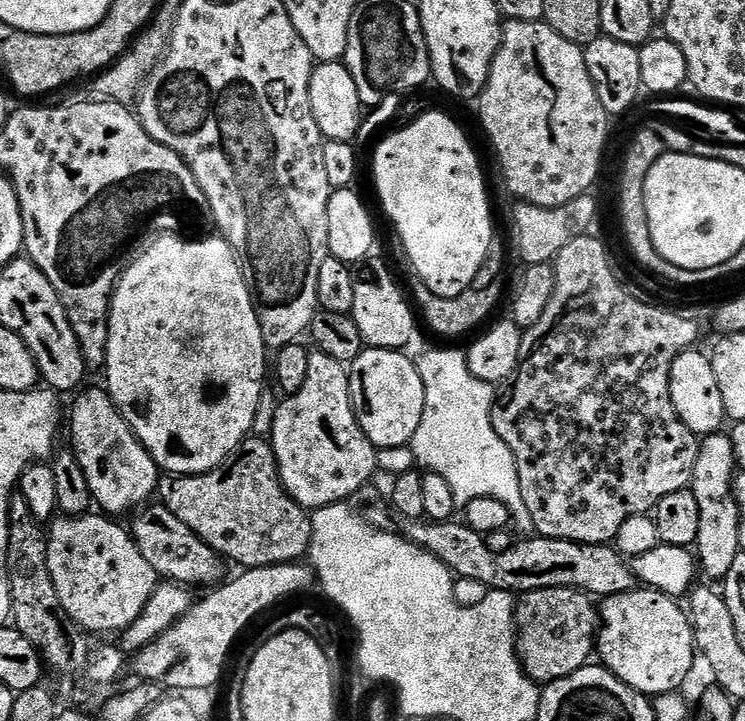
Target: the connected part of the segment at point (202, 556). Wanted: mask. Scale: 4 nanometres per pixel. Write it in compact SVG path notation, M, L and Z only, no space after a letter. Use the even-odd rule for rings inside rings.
M152 503L141 507L131 517L133 520L132 524L130 523L130 531L138 550L142 550L142 558L146 558L146 562L150 562L150 566L154 566L157 577L185 586L193 586L192 584L219 585L225 579L225 557L214 551L204 540L199 540L190 530L190 526L186 526L186 522L174 518L174 514L170 514L170 510L163 504Z

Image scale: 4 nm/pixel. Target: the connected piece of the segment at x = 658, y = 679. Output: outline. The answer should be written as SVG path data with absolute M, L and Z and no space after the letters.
M637 587L631 592L607 597L598 608L598 660L611 670L626 686L638 690L649 698L665 696L668 692L680 692L692 672L692 663L697 663L696 634L688 620L688 613L680 608L673 597L655 592L652 588Z

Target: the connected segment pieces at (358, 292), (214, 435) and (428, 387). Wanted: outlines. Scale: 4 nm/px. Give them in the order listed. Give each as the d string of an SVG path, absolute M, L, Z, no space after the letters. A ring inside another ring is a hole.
M367 258L351 265L354 278L354 306L350 313L352 321L358 326L358 330L362 330L362 338L367 347L407 349L407 344L416 332L417 313L405 289L396 285L391 270L382 261L374 259Z
M216 234L197 244L180 244L177 248L148 248L138 256L120 273L120 279L112 291L112 305L108 308L108 349L104 352L104 372L108 375L106 391L116 404L116 409L124 415L124 421L130 425L132 433L140 439L144 449L165 473L202 476L217 468L243 440L249 439L258 413L259 399L266 390L264 379L270 376L270 352L264 346L262 326L258 322L258 314L252 301L252 289L244 280L234 250Z
M436 348L433 352L424 352L416 360L416 369L422 374L422 386L426 390L422 423L411 442L419 467L439 472L448 482L458 506L467 506L478 498L497 500L508 508L517 533L531 533L532 519L526 502L522 502L514 454L498 438L492 425L493 385L470 374L467 355L461 349L459 352L456 348Z

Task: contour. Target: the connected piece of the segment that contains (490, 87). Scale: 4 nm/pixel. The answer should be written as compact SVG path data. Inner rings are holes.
M510 20L510 21L507 21L507 23L505 23L505 24L504 24L504 33L503 33L503 34L502 34L502 38L501 38L501 39L500 39L500 45L499 45L499 46L498 46L498 54L497 54L497 55L496 55L496 57L495 57L495 58L494 58L494 62L493 62L493 63L492 63L492 65L491 65L491 66L490 66L490 74L489 74L489 75L488 75L488 81L487 81L487 82L486 82L486 86L485 86L485 87L484 87L484 90L483 90L483 92L481 92L481 93L480 93L480 95L479 95L479 97L478 97L478 105L479 105L479 104L480 104L480 120L481 120L481 122L482 122L482 123L484 123L484 128L485 128L485 130L486 130L486 131L488 131L488 136L489 136L489 138L490 138L490 139L492 139L492 144L493 144L493 146L494 146L494 147L496 147L496 156L497 156L497 158L498 158L498 159L500 159L500 160L504 160L504 159L506 159L506 158L507 158L507 156L508 156L508 136L524 136L524 160L504 160L504 161L502 161L502 162L501 162L501 164L500 164L500 168L501 168L501 170L502 170L502 171L504 171L504 180L505 180L505 182L506 182L506 183L508 183L508 188L509 188L509 190L510 190L510 191L512 191L512 192L513 192L513 194L514 194L514 195L516 195L516 197L515 197L515 199L516 199L516 200L517 200L517 201L520 201L520 202L523 202L523 203L525 203L525 204L533 204L533 205L534 205L534 206L542 206L542 207L543 207L543 208L557 208L557 207L558 207L558 206L562 206L562 205L563 205L563 204L565 204L565 203L566 203L566 202L570 202L570 201L571 201L571 200L573 200L573 199L574 199L574 198L578 198L578 197L579 197L579 196L582 196L582 195L585 195L585 194L588 194L588 193L591 193L591 192L592 192L592 191L593 191L593 189L592 189L592 183L594 183L594 182L595 182L595 180L596 180L596 175L598 175L598 174L599 174L599 172L600 172L600 164L599 164L599 162L598 162L598 161L596 161L596 160L600 160L600 159L602 159L602 158L603 158L603 156L604 156L604 143L606 143L606 142L607 142L607 140L608 140L608 122L610 122L610 115L609 115L609 114L608 114L608 112L607 112L607 111L606 111L606 110L605 110L605 109L604 109L604 108L603 108L603 106L602 106L602 102L600 102L600 101L599 101L599 96L598 96L598 94L597 94L597 93L596 93L596 88L595 88L595 84L594 84L594 82L593 82L593 81L592 81L592 78L591 78L591 76L590 76L590 70L588 70L588 69L587 69L587 64L586 64L586 58L585 58L585 57L584 57L584 53L585 53L585 49L584 49L584 48L583 48L583 47L581 47L581 45L578 45L578 44L575 44L575 43L574 43L574 42L566 42L566 38L562 38L562 34L558 34L558 33L557 33L557 32L555 32L555 31L554 31L554 29L553 29L553 28L551 28L551 26L549 26L549 24L545 24L545 23L543 23L543 22L514 22L514 21L513 21L513 20Z

